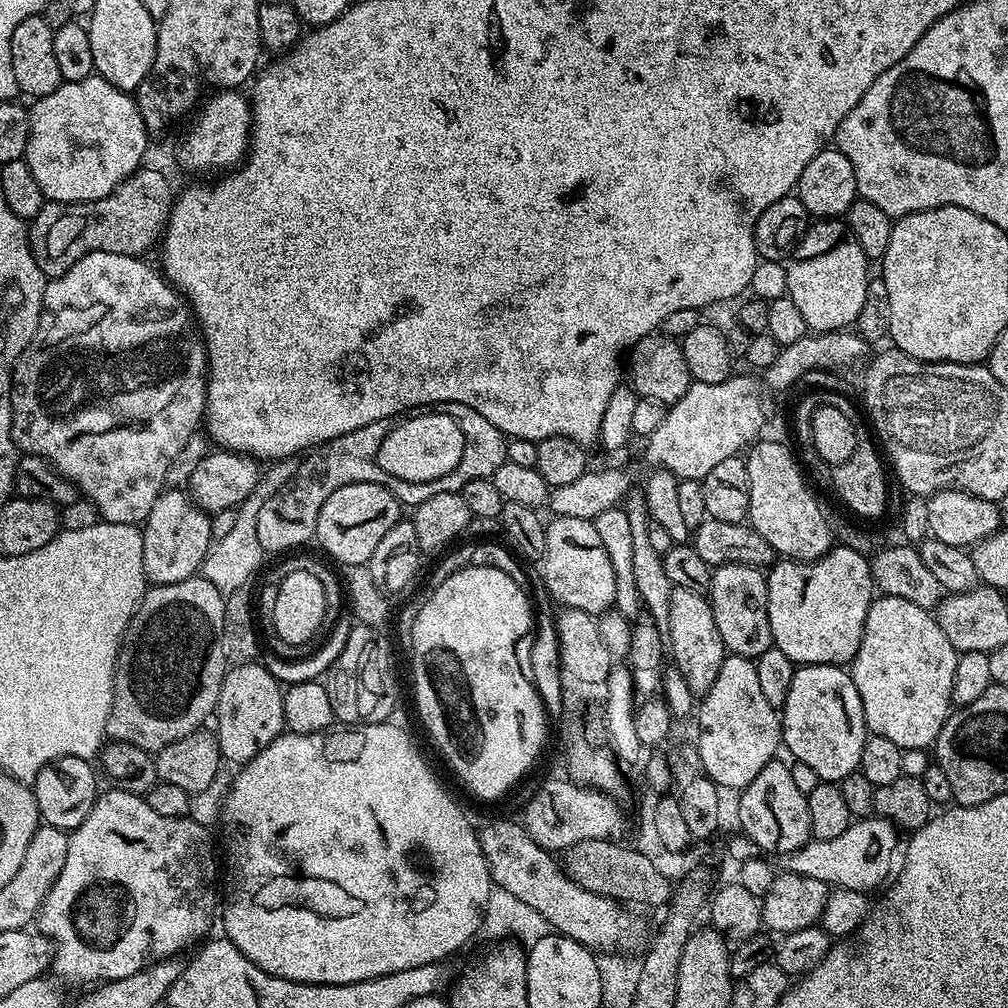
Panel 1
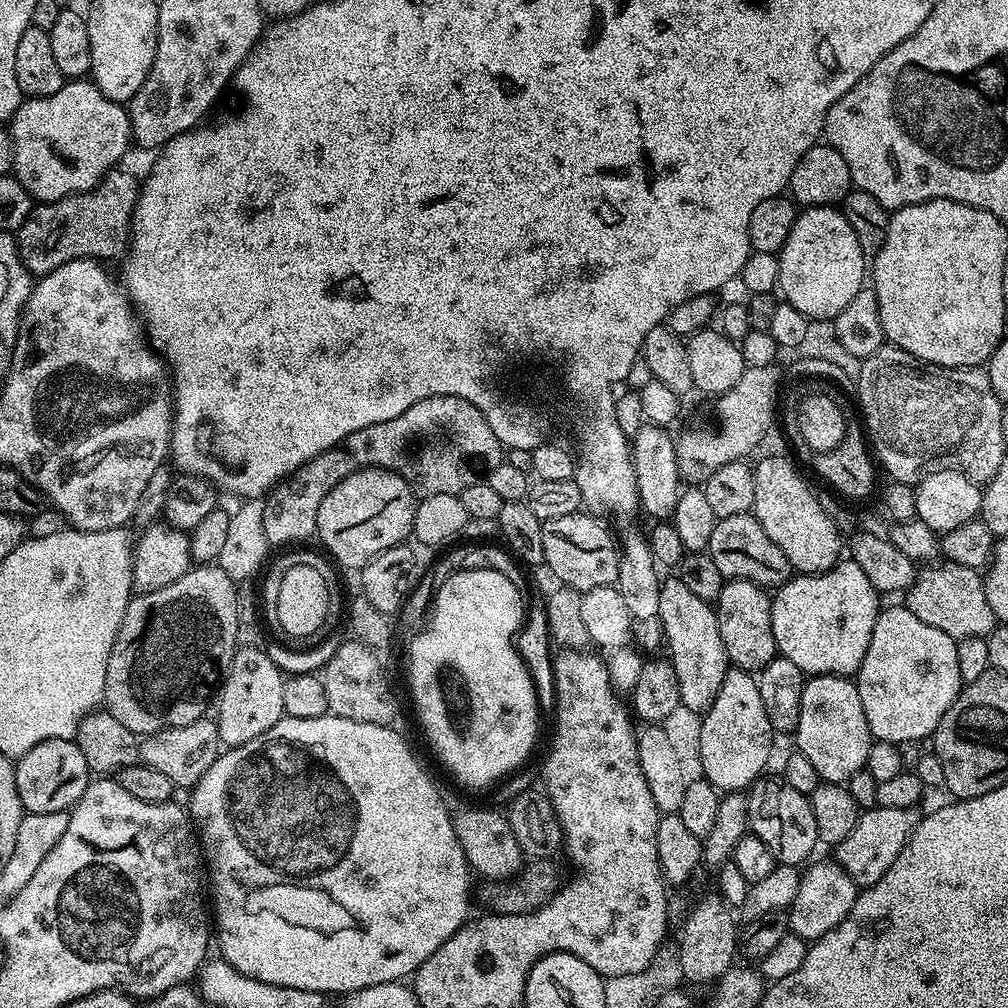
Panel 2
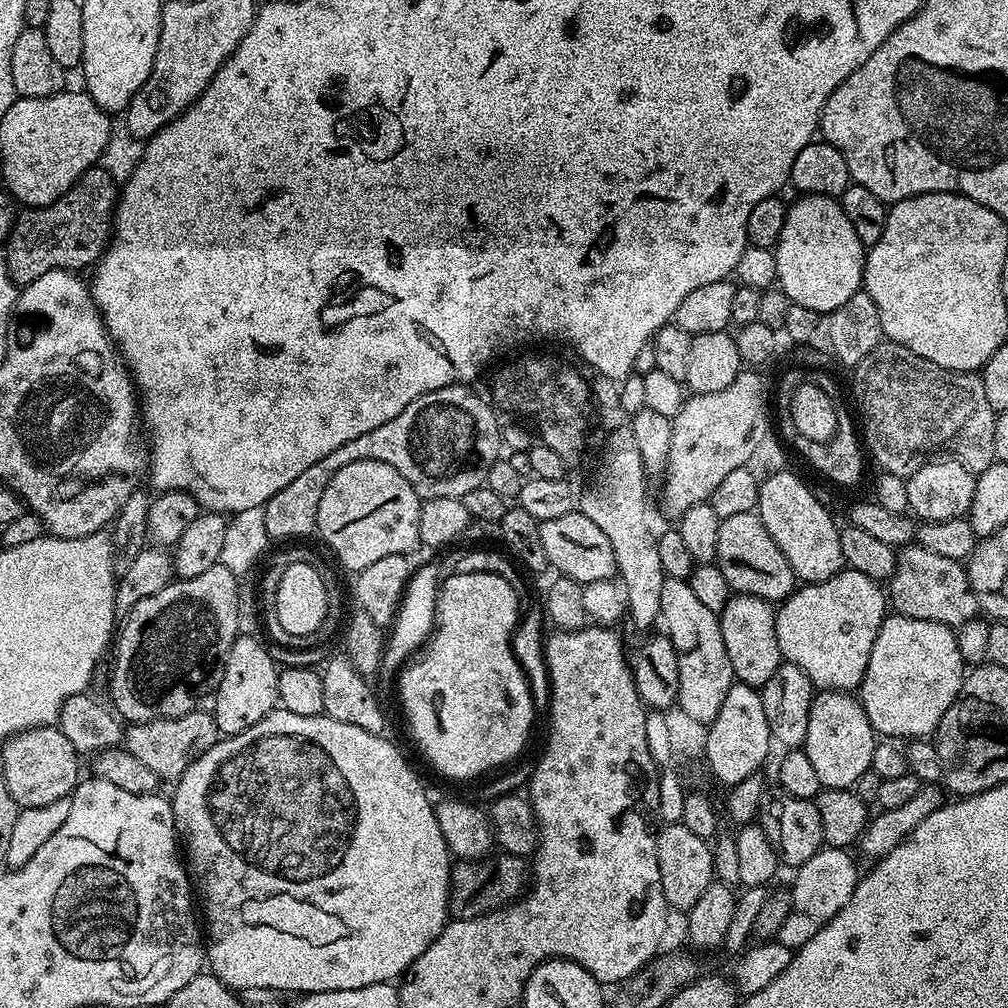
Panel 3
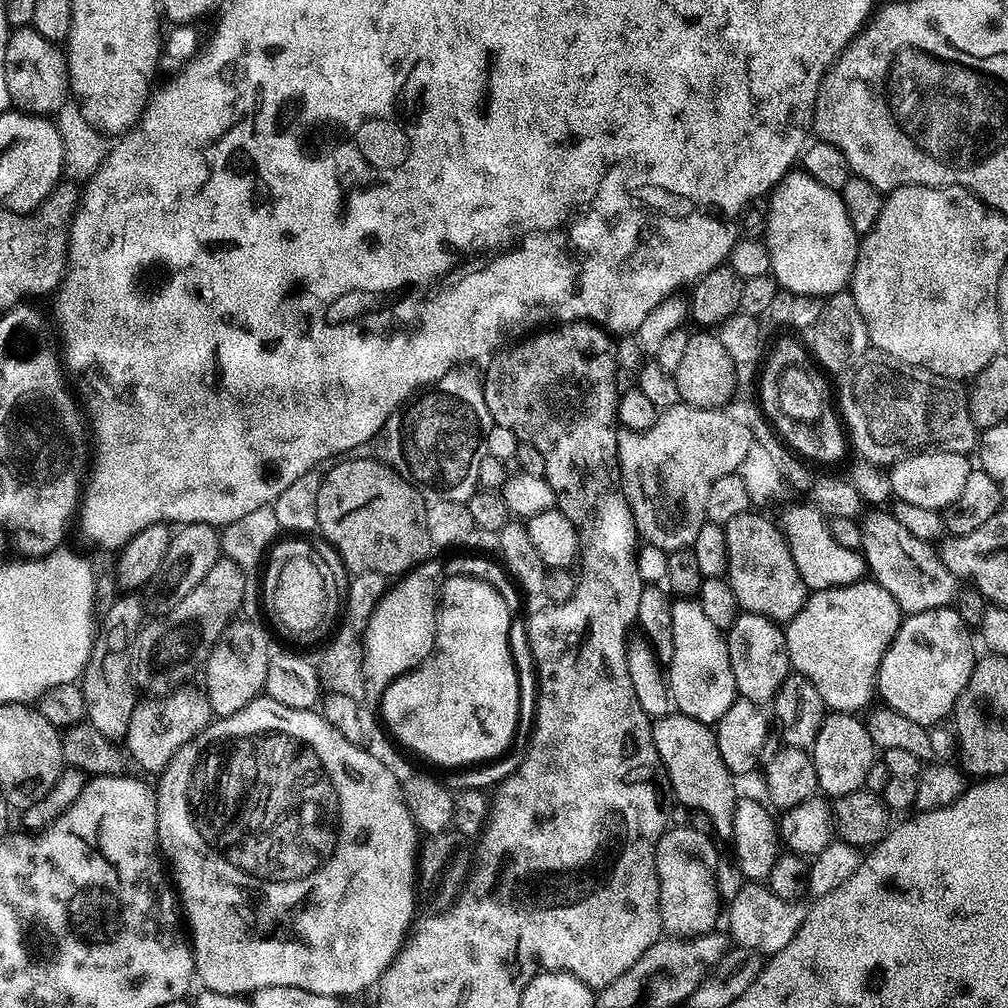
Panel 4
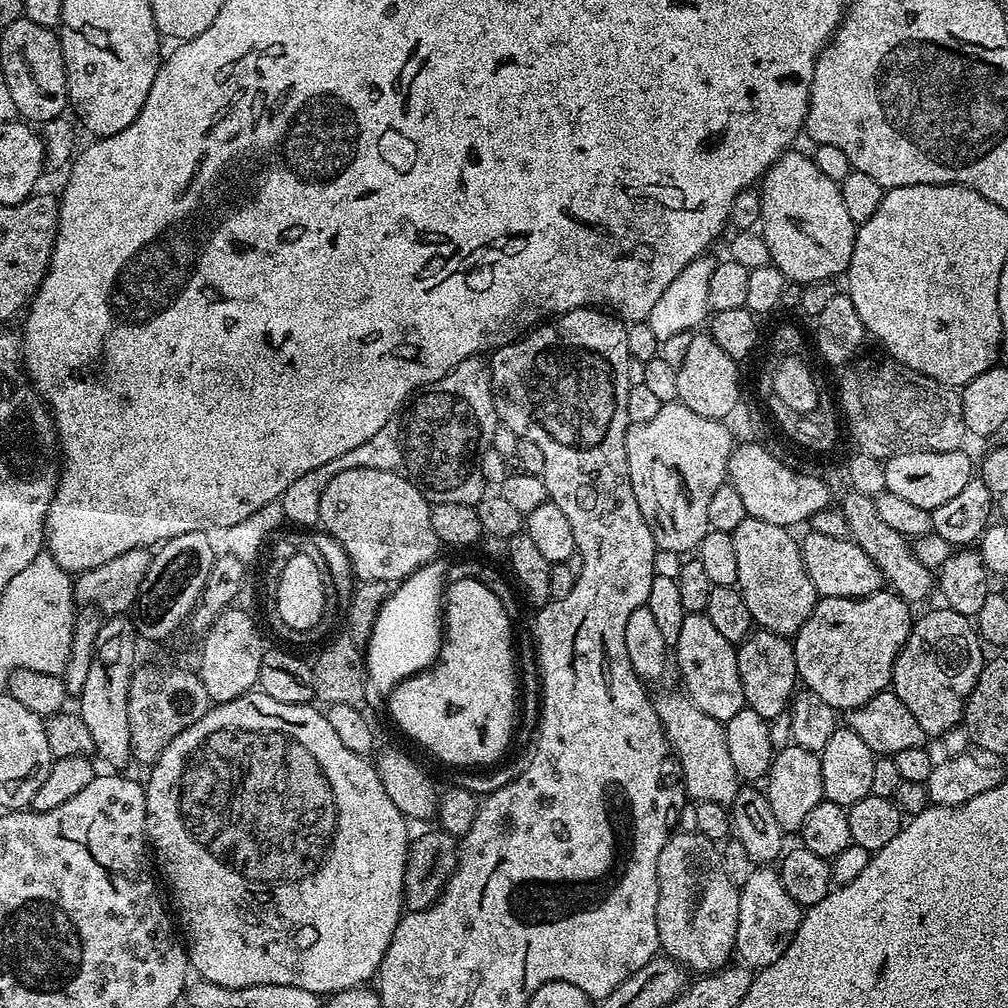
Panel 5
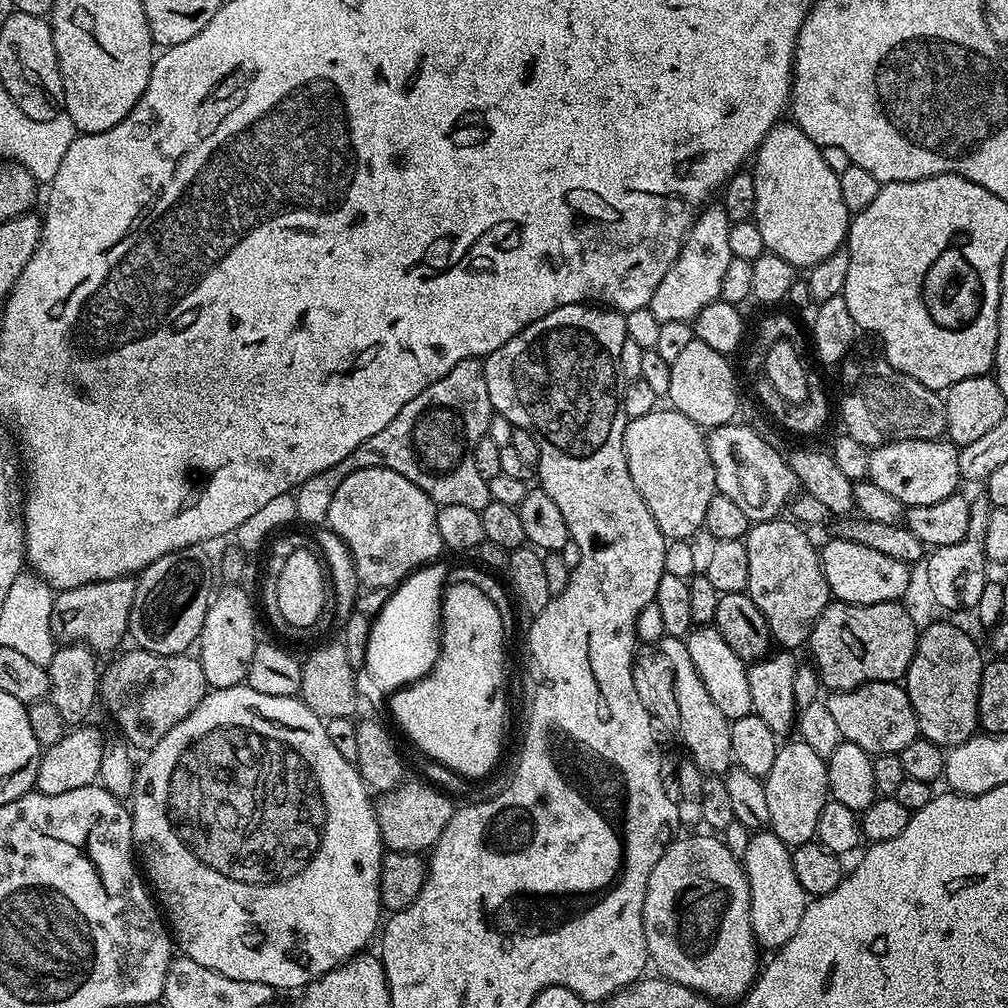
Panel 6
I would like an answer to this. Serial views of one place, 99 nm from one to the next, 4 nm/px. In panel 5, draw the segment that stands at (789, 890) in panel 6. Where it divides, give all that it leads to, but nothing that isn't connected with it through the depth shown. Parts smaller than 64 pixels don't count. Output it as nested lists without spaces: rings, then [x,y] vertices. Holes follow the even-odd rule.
[[[772,866],[753,867],[740,888],[735,955],[753,970],[778,962],[786,946],[790,946],[792,935],[798,930],[801,915],[800,905],[790,898],[790,894],[786,894],[779,871]]]

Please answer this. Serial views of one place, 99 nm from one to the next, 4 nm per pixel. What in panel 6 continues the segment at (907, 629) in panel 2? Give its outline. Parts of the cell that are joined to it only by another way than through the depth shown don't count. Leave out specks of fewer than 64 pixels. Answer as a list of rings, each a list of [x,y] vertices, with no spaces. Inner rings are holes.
[[[932,624],[925,632],[923,629],[917,635],[916,649],[908,672],[902,678],[902,683],[914,706],[914,714],[923,739],[934,742],[947,750],[977,735],[978,686],[985,663],[985,657],[980,657],[980,648],[972,641],[971,634],[956,624]]]

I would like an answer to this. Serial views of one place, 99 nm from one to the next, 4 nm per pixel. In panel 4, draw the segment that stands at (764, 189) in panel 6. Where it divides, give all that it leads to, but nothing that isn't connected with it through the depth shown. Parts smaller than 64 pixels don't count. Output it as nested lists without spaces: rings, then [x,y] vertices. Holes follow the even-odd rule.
[[[803,170],[788,172],[772,189],[766,243],[770,250],[770,275],[783,291],[792,292],[796,296],[827,298],[836,292],[845,291],[851,285],[860,240],[854,226],[850,226],[846,206],[842,206],[837,189],[822,186],[822,182],[814,182],[814,178],[807,176]]]

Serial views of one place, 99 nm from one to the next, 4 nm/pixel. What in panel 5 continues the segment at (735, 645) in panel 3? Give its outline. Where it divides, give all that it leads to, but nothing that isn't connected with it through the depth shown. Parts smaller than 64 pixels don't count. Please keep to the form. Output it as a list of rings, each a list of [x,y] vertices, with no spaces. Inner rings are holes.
[[[753,630],[745,640],[740,641],[736,657],[746,707],[754,710],[754,714],[762,714],[762,718],[769,722],[775,722],[780,715],[781,719],[789,711],[793,695],[798,688],[792,640],[773,632]]]

